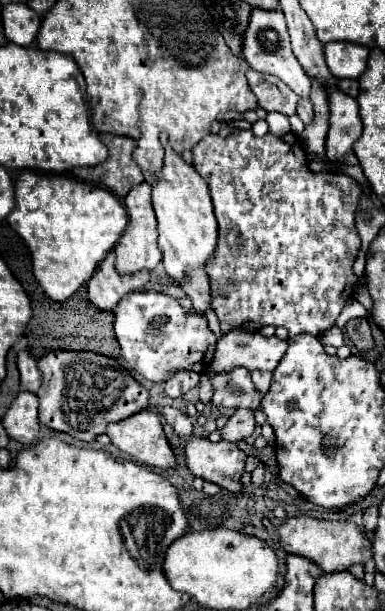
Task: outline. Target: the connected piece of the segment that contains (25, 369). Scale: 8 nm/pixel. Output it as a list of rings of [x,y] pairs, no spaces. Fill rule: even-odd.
[[[28,352],[18,354],[18,370],[20,370],[20,386],[28,392],[38,392],[42,386],[42,374],[38,370],[36,360]]]

